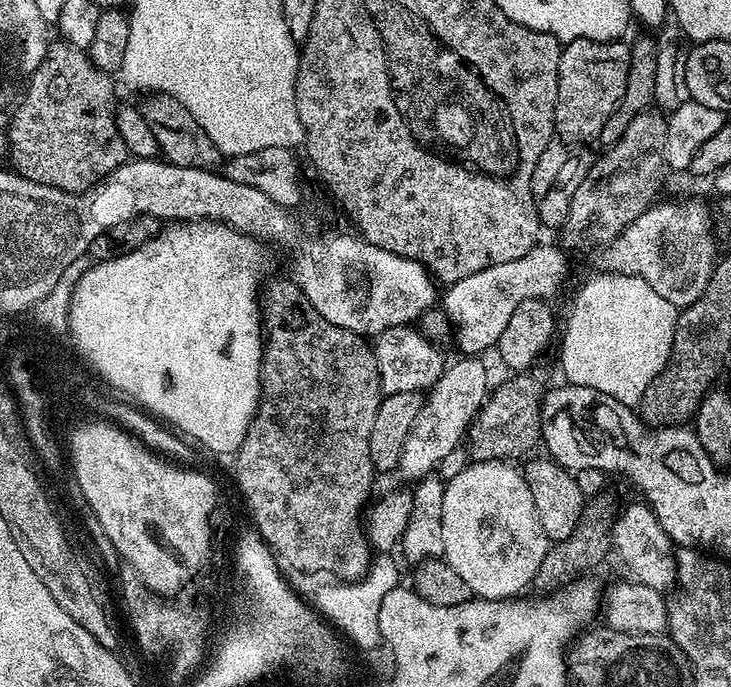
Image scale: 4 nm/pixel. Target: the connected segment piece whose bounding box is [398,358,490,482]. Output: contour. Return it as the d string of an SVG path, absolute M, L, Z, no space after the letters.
M459 358L445 367L438 382L427 389L424 408L410 434L406 446L402 446L402 458L398 465L399 475L404 475L411 482L419 482L425 476L435 473L440 462L455 448L461 447L467 437L468 427L472 425L477 412L490 395L488 372L484 369L483 359Z

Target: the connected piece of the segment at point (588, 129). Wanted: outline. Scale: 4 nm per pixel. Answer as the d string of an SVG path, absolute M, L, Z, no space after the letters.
M623 39L594 42L593 40L569 40L561 47L558 62L558 98L554 106L555 135L565 144L588 146L588 143L599 141L602 126L606 126L606 118L614 114L614 106L622 102L622 94L626 94L626 78L630 74L631 47Z

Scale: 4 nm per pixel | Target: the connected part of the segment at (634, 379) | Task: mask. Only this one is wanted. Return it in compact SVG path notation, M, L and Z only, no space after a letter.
M611 270L601 273L601 276L581 286L572 304L568 325L565 328L563 325L562 339L559 341L560 368L564 371L563 379L567 383L590 386L590 390L598 390L625 406L636 406L646 394L646 388L668 364L676 333L678 309L666 302L666 298L662 298L662 294L658 294L658 290L654 290L654 286L650 286L650 282L640 276L627 276Z

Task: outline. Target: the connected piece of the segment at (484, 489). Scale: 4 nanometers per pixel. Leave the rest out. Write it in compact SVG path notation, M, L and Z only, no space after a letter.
M477 460L469 462L460 474L445 483L442 498L443 559L466 582L473 597L481 600L510 600L521 595L525 587L540 573L550 541L538 522L530 486L519 467L502 460Z

